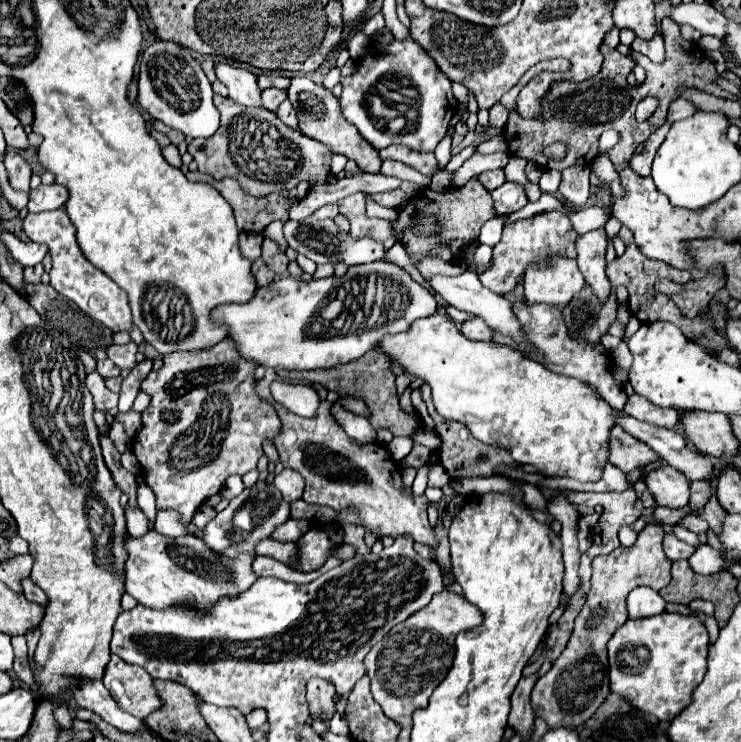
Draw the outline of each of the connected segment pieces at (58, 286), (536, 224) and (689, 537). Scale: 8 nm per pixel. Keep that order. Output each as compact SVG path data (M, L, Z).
M64 208L40 212L40 214L28 214L24 218L24 232L32 242L44 242L50 248L52 254L52 270L50 270L50 286L66 296L68 300L76 302L78 308L84 310L84 314L92 316L92 320L100 320L106 328L112 328L112 332L132 332L132 316L126 292L110 280L102 270L92 266L76 242L76 230L66 214Z
M562 212L536 214L532 218L524 218L514 224L506 224L504 232L502 232L502 240L494 246L492 264L480 272L480 282L496 294L508 294L516 288L518 280L524 276L528 266L546 266L550 262L550 258L554 258L554 256L576 258L576 250L574 250L576 238L578 238L578 234L574 232L568 216Z
M674 526L674 530L672 530L680 540L684 540L686 544L692 544L692 546L698 546L700 544L700 538L698 538L698 534L694 534L690 530L686 530L686 528L680 528L680 526Z

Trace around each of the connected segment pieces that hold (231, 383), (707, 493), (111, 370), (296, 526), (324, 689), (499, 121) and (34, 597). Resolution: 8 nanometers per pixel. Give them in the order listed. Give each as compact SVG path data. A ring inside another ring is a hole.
M222 340L220 344L214 344L212 348L202 348L202 350L192 350L192 352L172 352L172 354L166 354L164 356L164 366L160 370L152 370L144 382L142 382L142 388L144 392L150 394L152 402L150 406L142 412L142 430L136 434L134 442L132 442L132 452L134 456L138 458L138 464L140 468L144 470L146 474L146 484L154 490L156 494L156 508L172 508L172 510L178 510L182 520L184 522L190 522L194 512L198 510L198 506L204 504L204 500L208 500L210 496L218 494L226 482L228 476L232 474L246 474L250 470L256 468L256 462L260 456L264 456L264 450L262 450L262 444L264 440L270 440L274 442L274 438L278 436L280 432L280 420L278 420L278 414L274 412L274 408L270 404L266 404L264 400L260 400L256 394L254 394L254 368L256 364L252 362L246 362L244 358L240 358L236 354L236 350L232 348L232 344L228 344L228 340Z
M704 480L702 482L690 482L690 502L688 502L688 506L692 510L700 510L712 494L714 494L714 488L712 488L710 482L704 482Z
M98 360L98 366L96 366L96 370L98 370L98 374L102 376L102 378L112 378L112 376L120 376L120 368L112 362L112 360Z
M288 518L284 524L280 524L272 532L272 538L280 540L280 542L296 542L304 532L308 532L308 520L304 520L304 518L300 518L300 520Z
M312 678L308 682L306 700L308 700L308 706L310 706L310 714L312 714L312 718L320 718L326 726L330 724L330 718L336 712L334 694L336 694L334 686L328 680Z
M496 104L496 106L492 106L490 108L490 126L496 126L496 128L502 128L504 124L506 124L506 114L508 110L504 108L504 106L500 106L500 104Z
M24 578L24 580L22 580L22 588L24 588L24 596L26 596L30 602L36 602L36 604L40 604L40 606L48 606L46 594L44 594L30 578Z

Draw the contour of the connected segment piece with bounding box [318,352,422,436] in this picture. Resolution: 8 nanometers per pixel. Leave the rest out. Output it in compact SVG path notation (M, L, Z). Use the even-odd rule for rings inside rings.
M368 352L366 356L362 356L360 360L352 362L352 364L346 364L346 366L338 366L334 370L326 370L326 374L318 372L318 382L326 384L326 388L330 390L336 390L342 394L354 394L354 396L360 396L368 408L372 410L372 426L376 430L380 428L386 428L390 430L394 436L410 436L416 428L422 426L420 418L416 414L404 414L398 406L398 394L396 394L396 384L394 384L394 374L390 372L390 362L386 356L382 356L380 352Z

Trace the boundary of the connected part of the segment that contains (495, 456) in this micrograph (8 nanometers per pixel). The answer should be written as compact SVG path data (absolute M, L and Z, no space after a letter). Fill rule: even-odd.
M422 384L422 386L420 386L420 392L422 392L422 400L424 400L424 402L426 402L426 406L428 406L428 412L430 412L432 420L436 422L434 432L436 432L436 436L440 438L440 446L434 450L434 454L436 454L438 462L446 468L446 472L448 472L448 476L450 476L450 480L478 478L478 476L484 476L484 478L488 478L488 476L506 476L506 474L496 474L496 472L494 472L494 470L496 470L496 466L500 466L500 464L514 464L514 462L512 462L512 458L510 458L510 454L508 454L504 448L488 446L488 444L484 444L484 442L476 440L476 438L474 438L474 436L472 436L472 434L470 434L470 432L468 432L462 424L452 422L452 420L444 420L444 418L436 412L436 408L434 408L434 404L432 404L428 384ZM478 456L486 456L486 462L478 464L478 462L476 462L476 460L478 460Z

